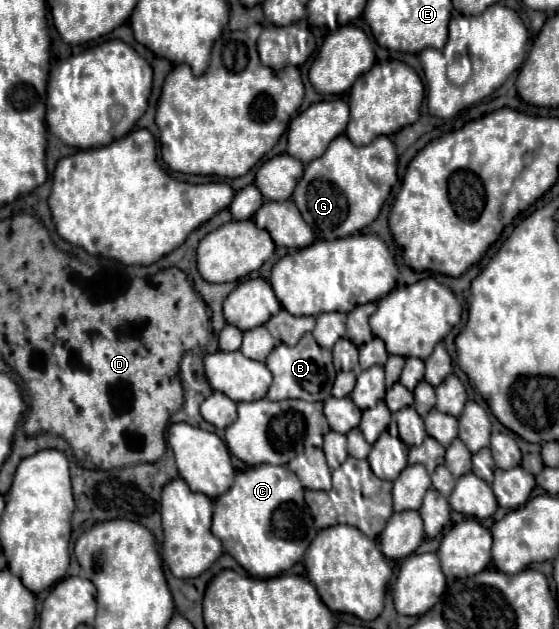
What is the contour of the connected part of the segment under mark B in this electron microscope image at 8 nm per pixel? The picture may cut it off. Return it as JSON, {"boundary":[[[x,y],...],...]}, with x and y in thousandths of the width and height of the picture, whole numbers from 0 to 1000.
{"boundary":[[[544,531],[530,550],[494,550],[476,572],[490,607],[479,620],[479,636],[512,636],[512,633],[540,633],[551,639],[580,639],[594,626],[594,610],[601,604],[601,588],[594,579],[594,560],[565,550],[558,531]]]}

